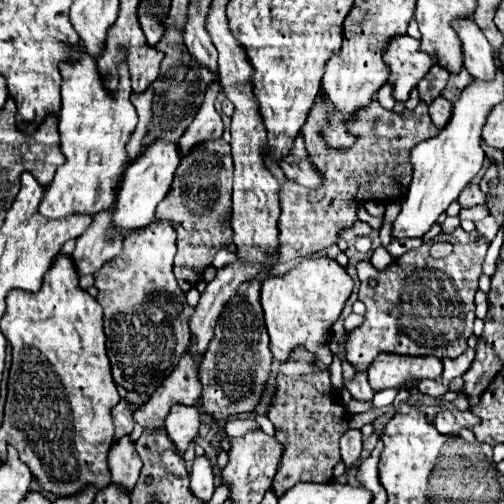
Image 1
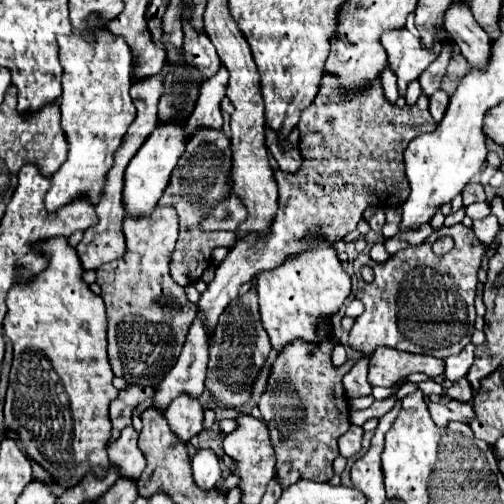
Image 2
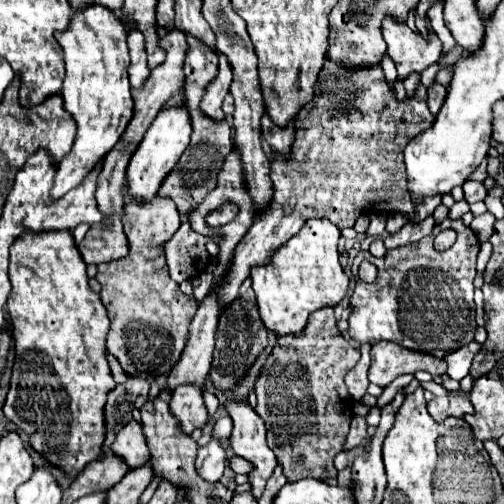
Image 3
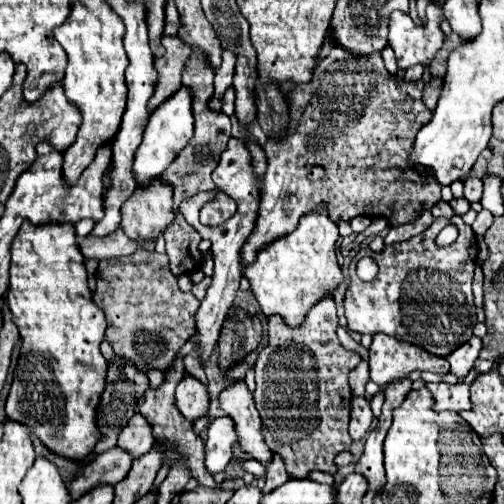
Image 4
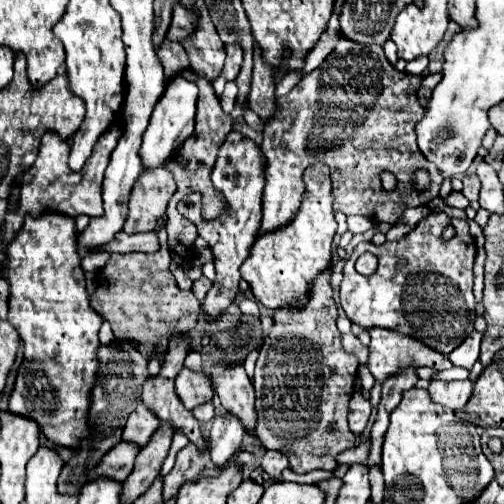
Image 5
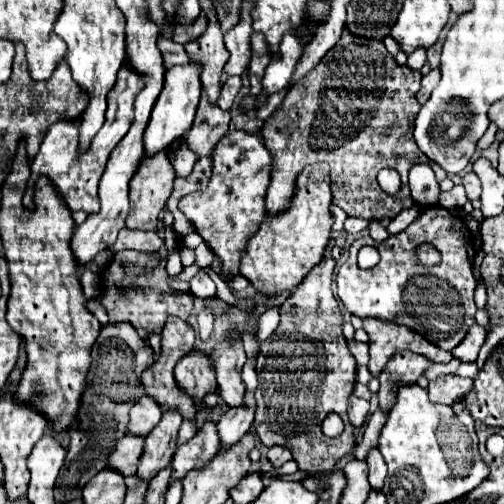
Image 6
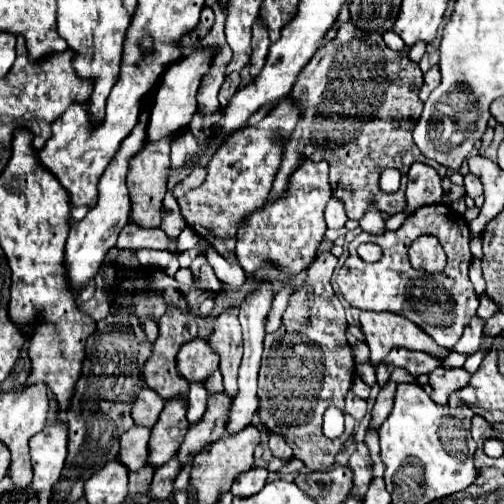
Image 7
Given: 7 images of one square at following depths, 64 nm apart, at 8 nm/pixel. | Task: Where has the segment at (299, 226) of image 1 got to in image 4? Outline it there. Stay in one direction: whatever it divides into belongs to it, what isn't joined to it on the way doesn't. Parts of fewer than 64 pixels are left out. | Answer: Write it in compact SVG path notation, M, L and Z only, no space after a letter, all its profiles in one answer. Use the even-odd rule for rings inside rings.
M332 48L330 54L316 66L312 82L296 86L292 92L286 94L286 102L288 102L288 108L290 108L290 130L288 130L284 140L268 140L266 146L264 146L264 152L266 152L266 158L268 158L268 170L266 170L266 176L264 176L264 192L260 194L260 210L258 210L258 218L256 218L256 228L252 230L252 236L248 236L248 244L244 244L242 270L248 264L252 264L252 260L256 260L256 252L260 252L260 248L264 248L264 244L270 244L272 240L280 240L280 236L288 236L288 232L292 232L296 228L300 216L304 216L308 212L314 212L318 204L324 204L328 208L328 216L334 222L340 222L340 220L350 222L356 216L370 216L370 218L382 216L382 218L386 218L390 222L390 226L400 226L400 224L406 224L410 220L416 220L422 210L430 210L434 204L440 202L440 184L436 184L436 180L420 178L408 166L408 152L412 150L412 142L416 138L416 132L432 118L432 112L422 102L422 88L424 88L422 80L420 82L404 82L398 76L388 74L388 70L386 70L386 66L382 62L382 56L378 52L372 54L372 56L362 58L362 56L352 56L344 48ZM306 166L322 166L326 170L326 176L320 182L310 182L306 178L306 170L304 170Z

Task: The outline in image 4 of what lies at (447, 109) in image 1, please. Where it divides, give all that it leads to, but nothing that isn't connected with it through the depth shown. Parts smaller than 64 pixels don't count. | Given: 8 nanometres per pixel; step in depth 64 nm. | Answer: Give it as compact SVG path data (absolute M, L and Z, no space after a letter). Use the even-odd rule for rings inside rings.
M432 78L426 86L424 86L424 104L432 110L432 108L436 108L436 100L438 100L438 96L440 96L440 84L442 84L442 80L438 80L438 78Z

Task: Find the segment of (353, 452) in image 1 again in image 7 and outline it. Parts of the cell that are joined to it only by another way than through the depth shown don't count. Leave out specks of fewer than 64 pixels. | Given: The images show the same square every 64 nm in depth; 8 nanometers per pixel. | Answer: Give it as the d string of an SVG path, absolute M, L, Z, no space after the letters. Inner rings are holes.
M348 392L348 396L346 396L346 412L348 412L356 422L360 422L360 420L364 418L366 410L368 410L366 400L354 396L354 392Z

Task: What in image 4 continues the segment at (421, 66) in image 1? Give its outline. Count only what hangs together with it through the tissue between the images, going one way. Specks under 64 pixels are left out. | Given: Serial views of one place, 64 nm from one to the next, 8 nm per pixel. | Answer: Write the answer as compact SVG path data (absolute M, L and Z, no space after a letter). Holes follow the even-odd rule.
M434 2L428 4L428 22L414 26L408 14L394 12L388 16L388 44L396 54L398 68L406 70L416 64L428 66L436 52L442 48L444 38L440 32L442 8Z

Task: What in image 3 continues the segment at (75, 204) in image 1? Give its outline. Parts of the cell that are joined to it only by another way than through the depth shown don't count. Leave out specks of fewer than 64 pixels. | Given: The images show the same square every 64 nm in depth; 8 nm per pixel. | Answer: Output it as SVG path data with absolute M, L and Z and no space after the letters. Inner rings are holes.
M102 6L78 10L72 16L68 30L56 32L56 40L62 46L66 64L64 88L60 94L64 100L64 110L76 122L74 146L58 164L50 192L50 196L58 200L76 188L84 176L88 176L88 172L92 172L116 146L134 116L134 102L128 84L130 56L126 46L126 30L114 12Z

